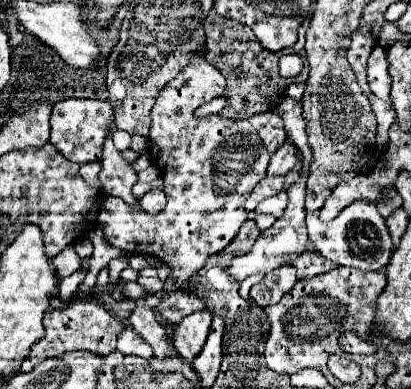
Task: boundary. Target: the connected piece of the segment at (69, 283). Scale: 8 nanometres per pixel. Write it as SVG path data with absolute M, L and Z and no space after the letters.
M74 272L74 274L70 274L70 276L66 276L66 278L60 278L60 300L64 302L64 304L68 304L70 302L70 296L76 292L76 288L82 284L82 280L84 280L84 276L86 276L86 272Z

